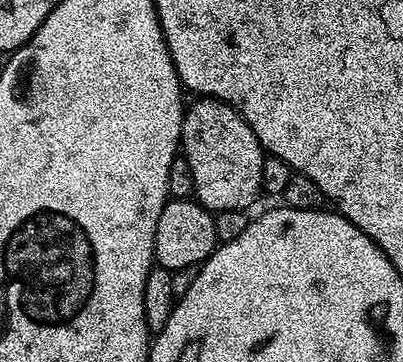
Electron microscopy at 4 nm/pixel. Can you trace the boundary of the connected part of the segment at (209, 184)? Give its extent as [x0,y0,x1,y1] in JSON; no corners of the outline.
[180,96,266,212]

